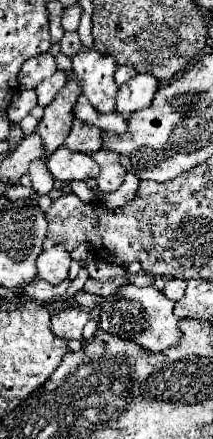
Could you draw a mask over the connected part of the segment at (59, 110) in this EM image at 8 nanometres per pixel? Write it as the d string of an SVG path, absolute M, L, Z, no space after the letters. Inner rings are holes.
M72 76L68 80L68 84L64 86L64 90L60 90L56 94L56 98L50 102L50 106L44 108L44 116L38 122L36 132L42 138L46 156L50 156L54 150L58 150L62 146L62 142L66 140L70 126L72 126L72 120L74 120L72 108L74 108L74 102L80 94L82 94L82 90L74 82L74 76Z

